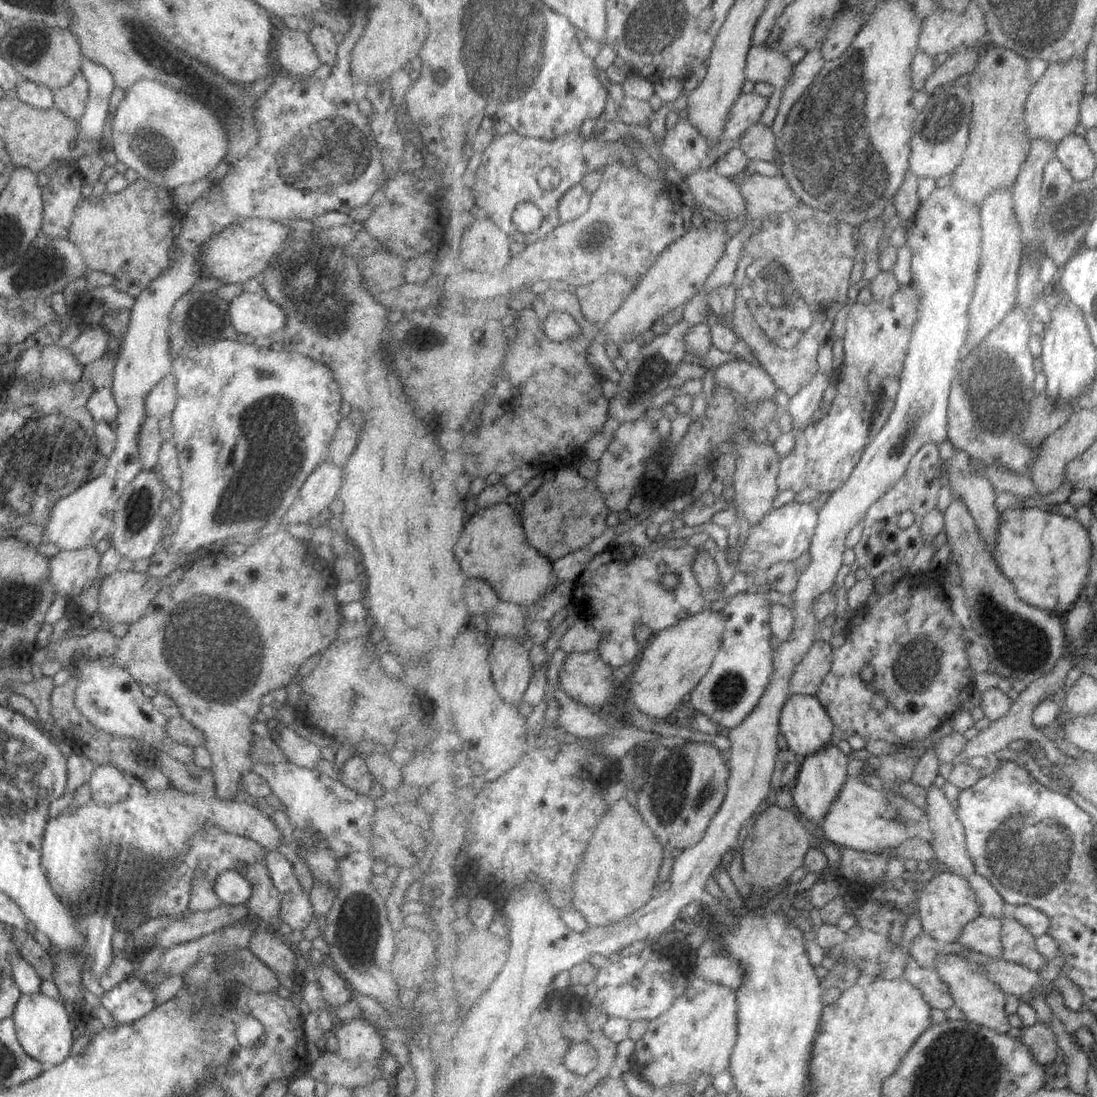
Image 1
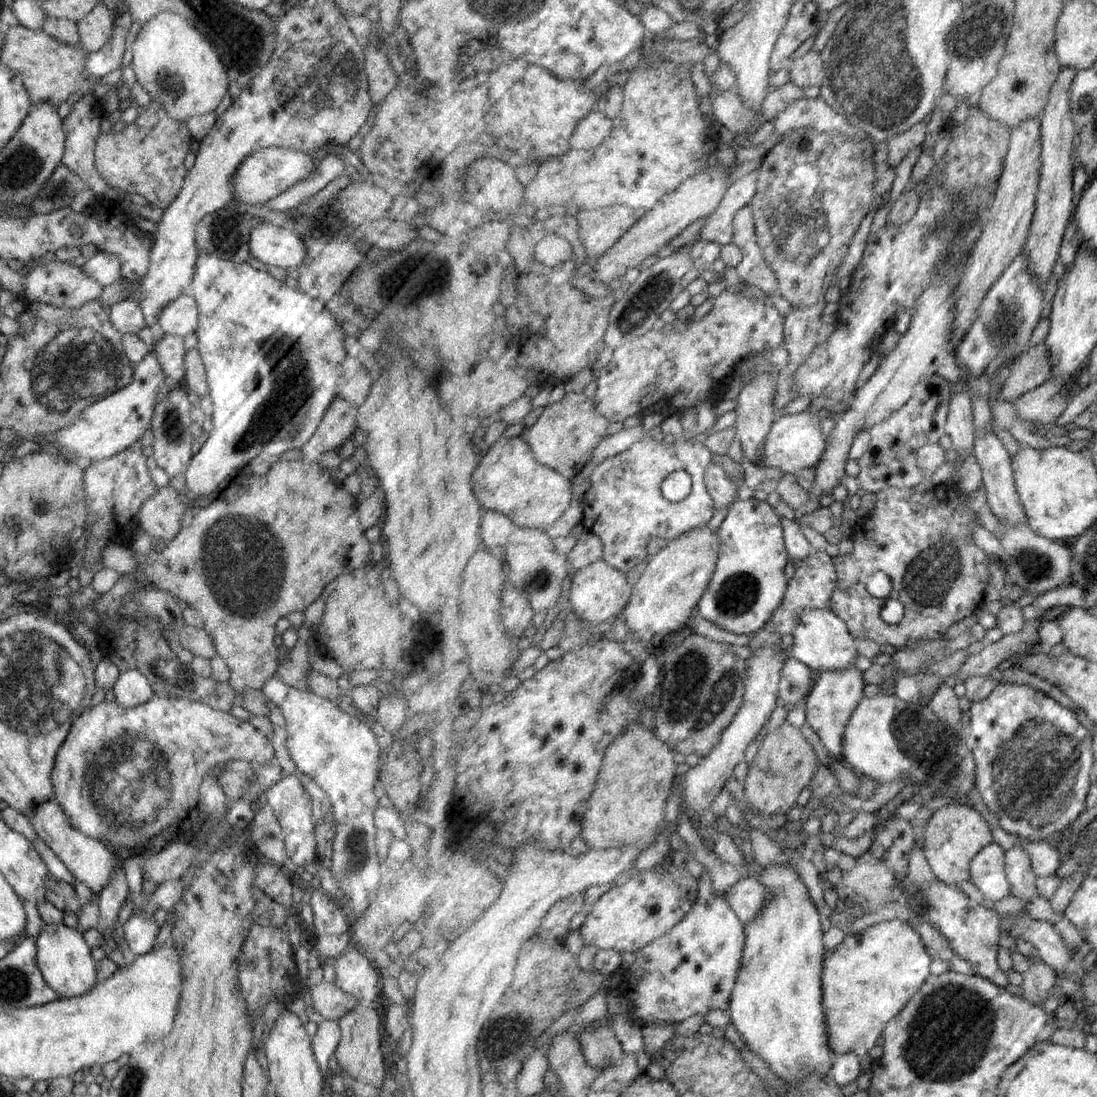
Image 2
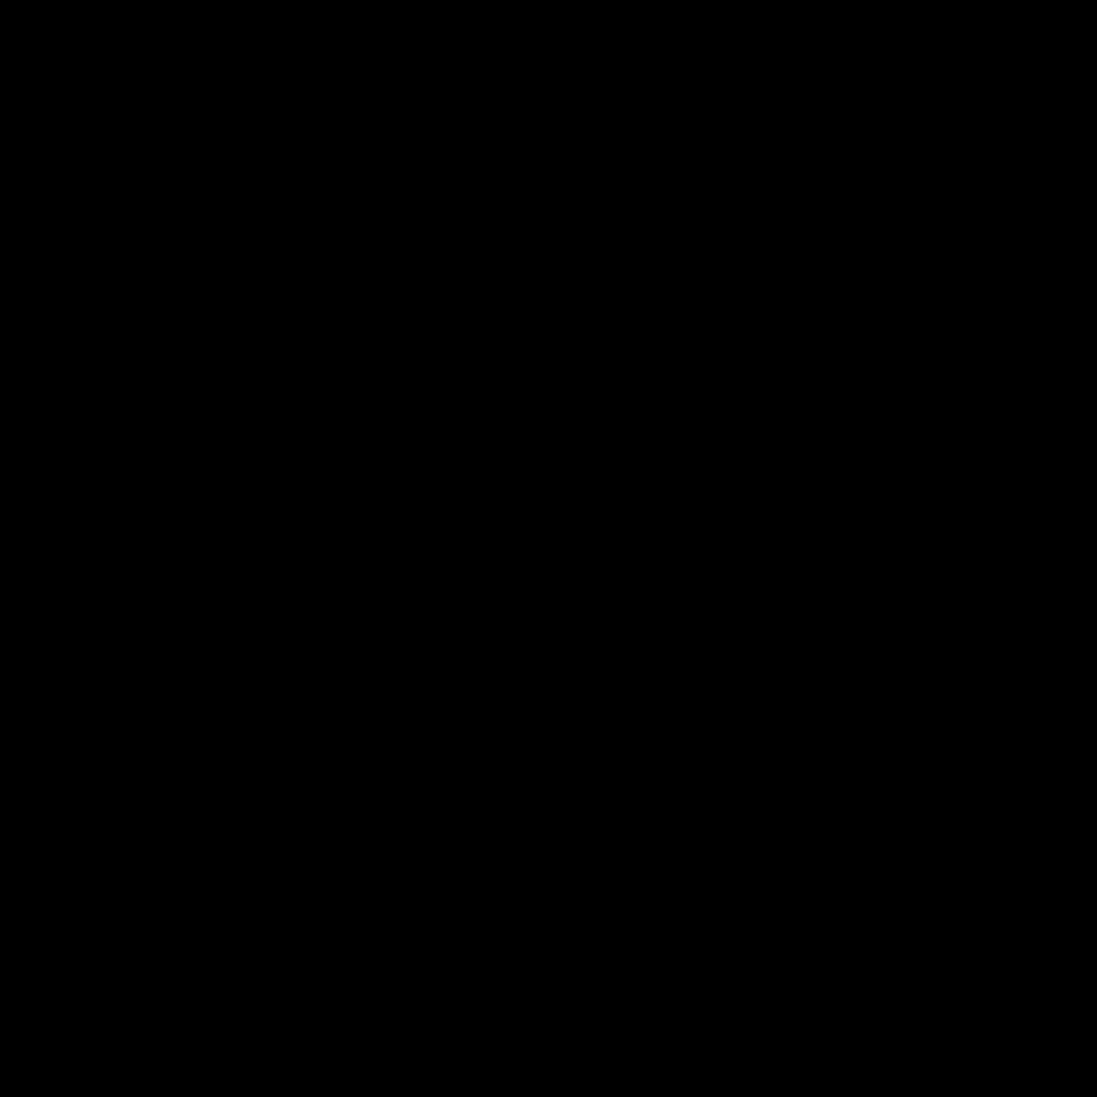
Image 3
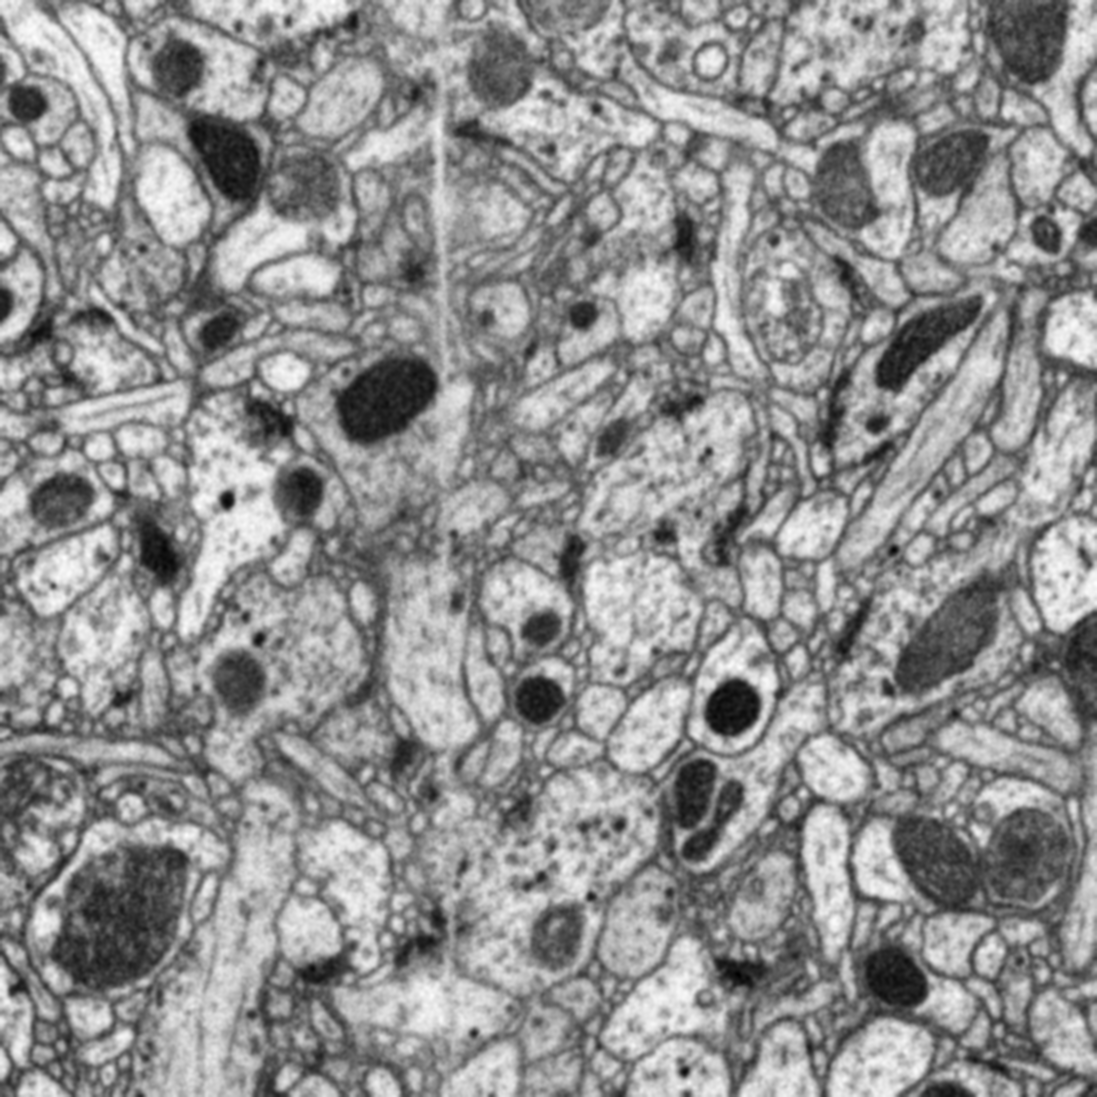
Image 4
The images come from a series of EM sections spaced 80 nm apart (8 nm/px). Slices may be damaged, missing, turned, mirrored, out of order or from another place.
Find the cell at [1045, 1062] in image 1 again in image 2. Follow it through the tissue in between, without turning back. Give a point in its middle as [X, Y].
[1038, 984]

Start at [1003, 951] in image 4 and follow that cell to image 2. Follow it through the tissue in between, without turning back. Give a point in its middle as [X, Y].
[988, 874]

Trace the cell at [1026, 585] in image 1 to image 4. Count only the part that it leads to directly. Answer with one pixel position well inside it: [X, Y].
[1071, 578]

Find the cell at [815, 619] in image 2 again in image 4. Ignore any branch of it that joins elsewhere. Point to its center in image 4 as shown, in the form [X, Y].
[835, 773]

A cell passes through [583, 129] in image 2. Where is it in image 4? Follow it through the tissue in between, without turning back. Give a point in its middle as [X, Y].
[602, 213]

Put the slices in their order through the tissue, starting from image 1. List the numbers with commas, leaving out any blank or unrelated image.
1, 2, 4

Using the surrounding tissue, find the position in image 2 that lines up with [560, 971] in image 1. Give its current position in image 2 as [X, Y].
[554, 900]

